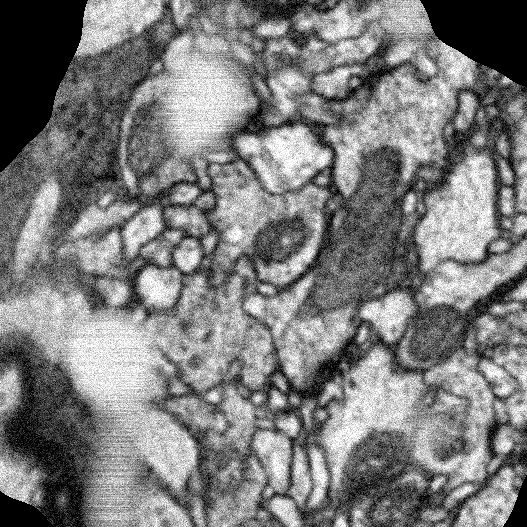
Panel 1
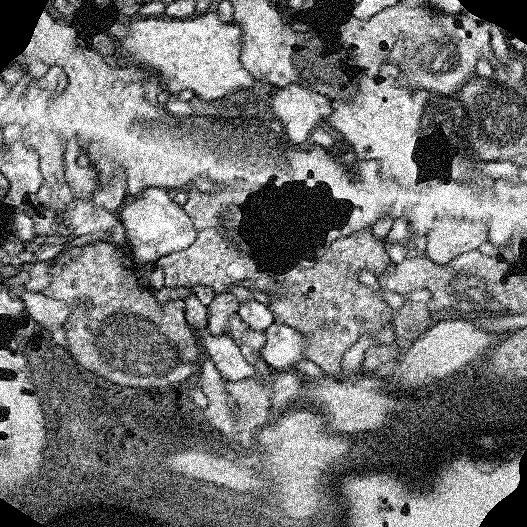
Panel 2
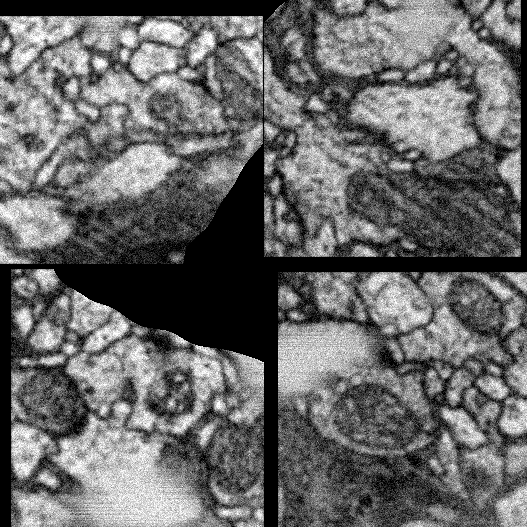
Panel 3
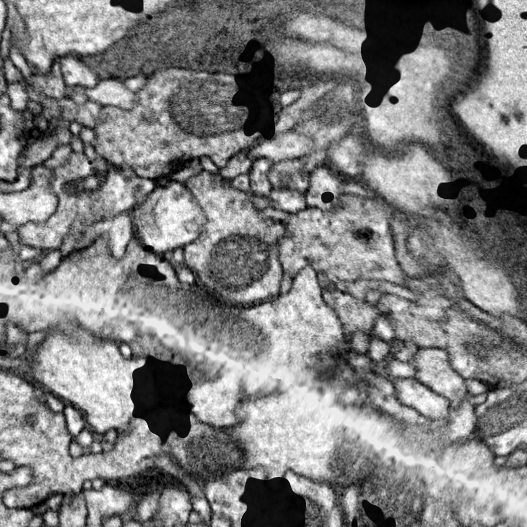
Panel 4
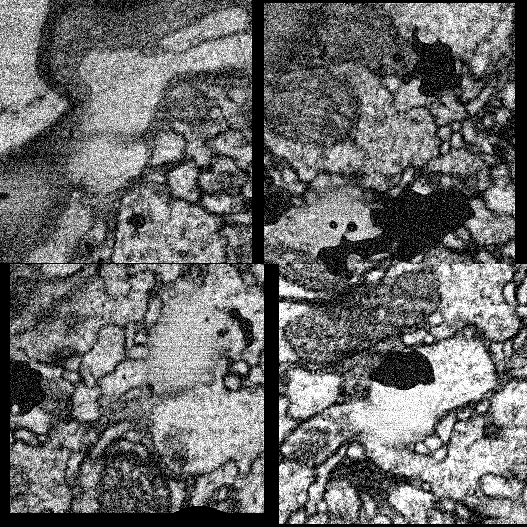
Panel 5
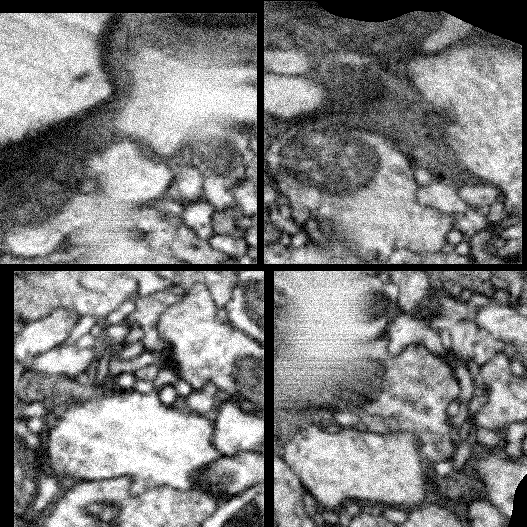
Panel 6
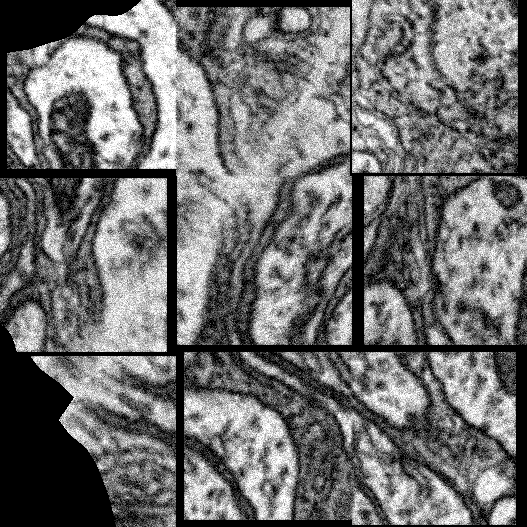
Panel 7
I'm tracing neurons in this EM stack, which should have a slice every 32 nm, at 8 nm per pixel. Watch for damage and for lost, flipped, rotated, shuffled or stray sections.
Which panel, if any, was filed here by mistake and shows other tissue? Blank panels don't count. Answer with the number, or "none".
7

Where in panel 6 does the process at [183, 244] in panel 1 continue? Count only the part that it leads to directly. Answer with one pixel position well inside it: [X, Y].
[235, 248]

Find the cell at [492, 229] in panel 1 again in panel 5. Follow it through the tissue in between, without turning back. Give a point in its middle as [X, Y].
[449, 375]

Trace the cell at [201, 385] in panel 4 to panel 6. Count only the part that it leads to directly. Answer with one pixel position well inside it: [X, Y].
[237, 431]

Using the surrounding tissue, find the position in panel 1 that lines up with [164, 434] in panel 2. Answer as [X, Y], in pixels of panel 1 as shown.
[78, 165]

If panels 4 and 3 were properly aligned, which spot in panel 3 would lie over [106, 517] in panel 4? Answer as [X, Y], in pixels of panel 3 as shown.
[509, 11]

